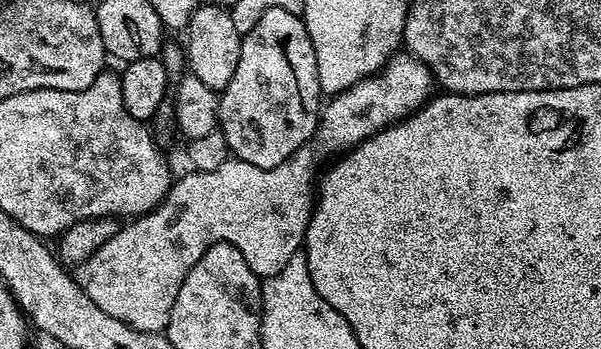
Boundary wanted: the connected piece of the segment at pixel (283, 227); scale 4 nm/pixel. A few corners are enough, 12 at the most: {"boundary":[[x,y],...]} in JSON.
{"boundary":[[410,54],[324,101],[264,168],[178,175],[75,272],[99,310],[164,333],[211,246],[259,278],[302,251],[317,156],[427,103]]}

